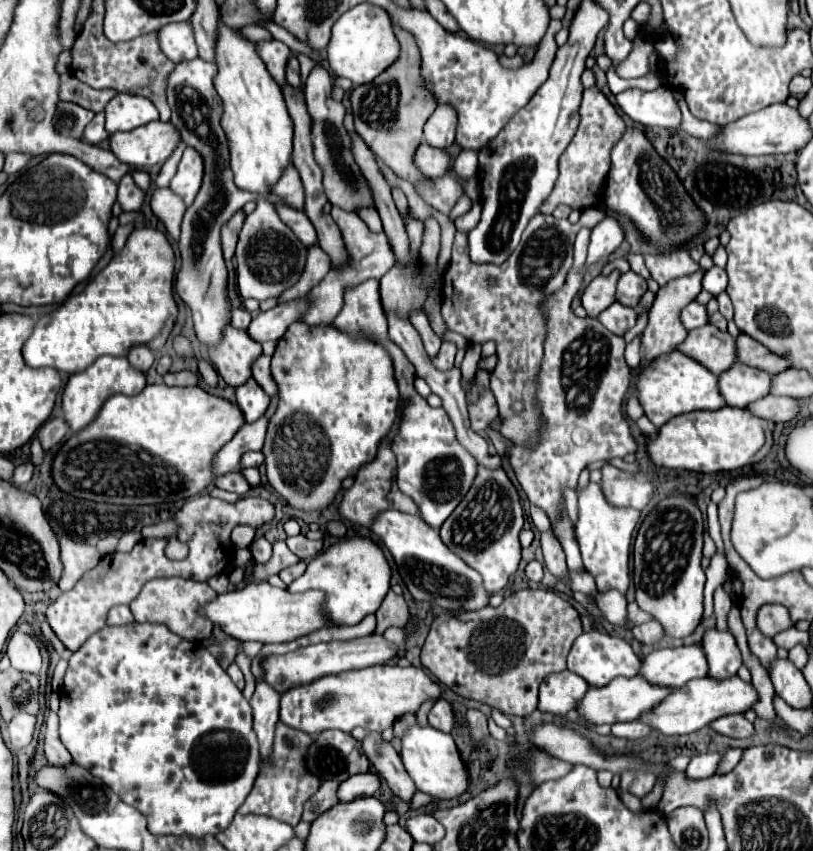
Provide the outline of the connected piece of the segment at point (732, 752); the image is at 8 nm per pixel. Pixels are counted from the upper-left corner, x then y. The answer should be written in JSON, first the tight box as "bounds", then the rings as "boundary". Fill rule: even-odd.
{"bounds":[719,749,743,773],"boundary":[[[729,749],[729,751],[725,753],[721,765],[719,765],[719,773],[727,773],[729,769],[733,769],[733,767],[737,765],[737,761],[739,761],[741,755],[743,755],[743,749]]]}

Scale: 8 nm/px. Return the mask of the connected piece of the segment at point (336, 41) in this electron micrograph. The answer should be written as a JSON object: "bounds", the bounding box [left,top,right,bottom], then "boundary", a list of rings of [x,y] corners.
{"bounds":[327,3,399,85],"boundary":[[[361,3],[349,9],[331,29],[331,41],[327,45],[329,69],[337,77],[347,77],[353,85],[363,85],[373,81],[387,65],[391,65],[399,55],[399,43],[395,39],[389,15],[371,3]]]}

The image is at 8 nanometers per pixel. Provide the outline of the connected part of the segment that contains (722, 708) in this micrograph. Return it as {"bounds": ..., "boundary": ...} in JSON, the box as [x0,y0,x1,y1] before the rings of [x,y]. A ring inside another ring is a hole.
{"bounds":[641,675,759,735],"boundary":[[[737,675],[729,679],[703,677],[703,679],[693,679],[691,683],[685,683],[683,687],[675,689],[659,707],[649,711],[647,715],[641,715],[641,721],[649,723],[653,729],[659,729],[665,735],[687,735],[703,729],[705,725],[713,723],[719,717],[745,713],[753,709],[757,701],[759,701],[759,695],[753,683],[747,683]]]}

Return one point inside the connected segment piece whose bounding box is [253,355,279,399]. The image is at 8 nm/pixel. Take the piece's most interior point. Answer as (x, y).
(261, 374)

